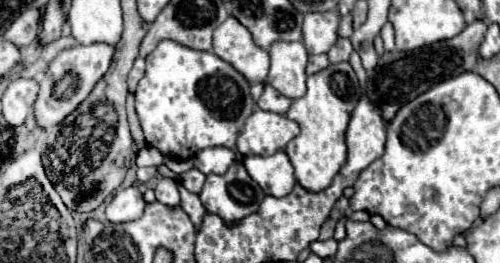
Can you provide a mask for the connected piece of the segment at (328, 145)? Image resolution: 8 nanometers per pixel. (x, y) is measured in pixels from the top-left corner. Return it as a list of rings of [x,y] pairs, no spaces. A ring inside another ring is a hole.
[[[342,61],[336,65],[328,65],[326,69],[310,75],[308,93],[292,101],[290,109],[286,111],[286,117],[294,119],[300,125],[300,135],[286,145],[286,155],[292,161],[296,181],[304,189],[310,191],[326,189],[326,185],[330,185],[338,169],[344,165],[346,161],[344,133],[360,97],[362,97],[362,89],[358,85],[356,73],[352,71],[348,61]]]

